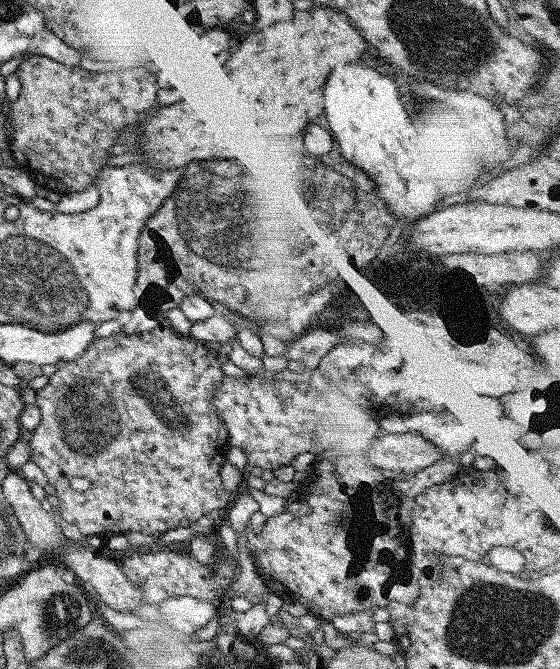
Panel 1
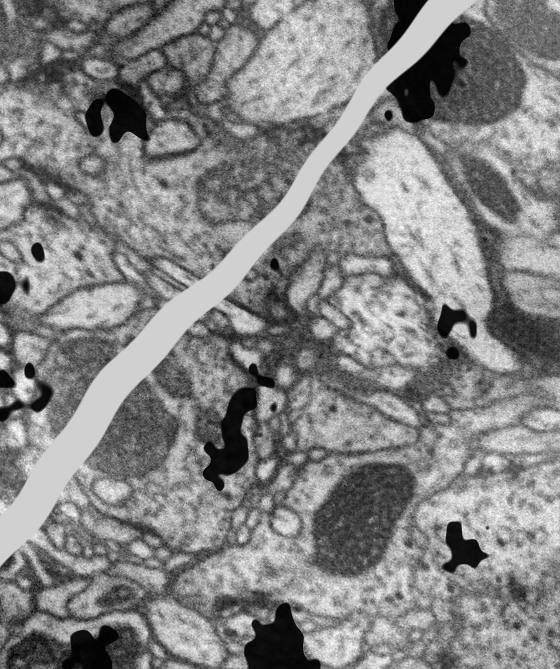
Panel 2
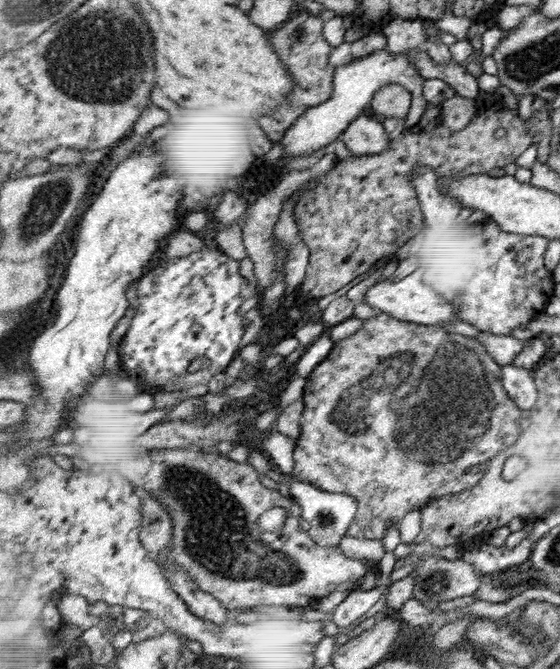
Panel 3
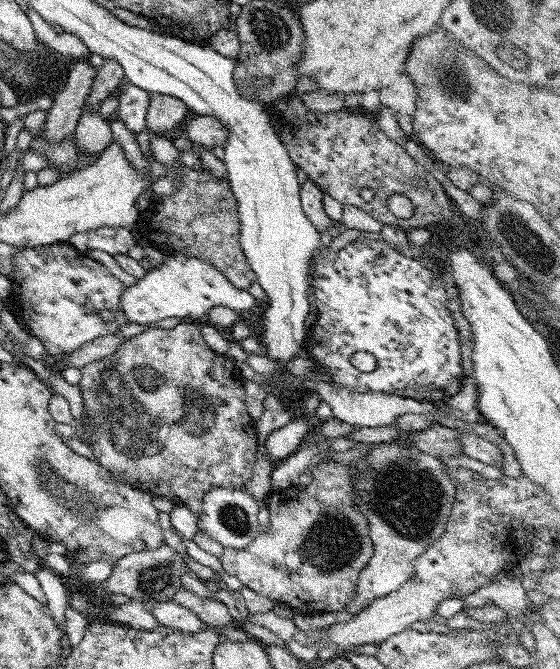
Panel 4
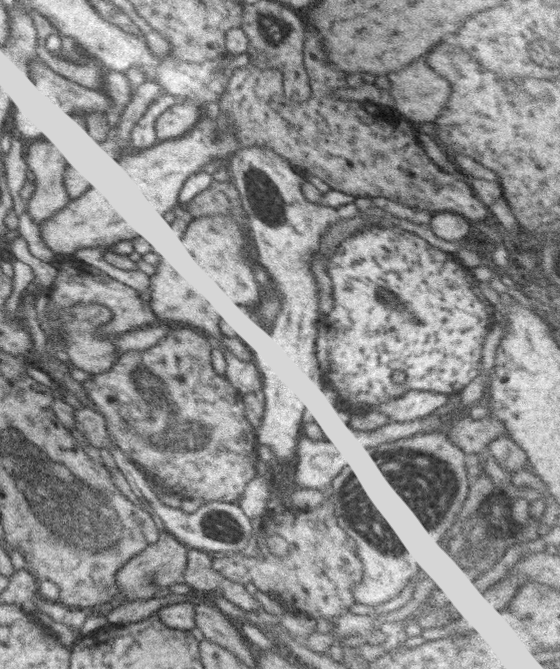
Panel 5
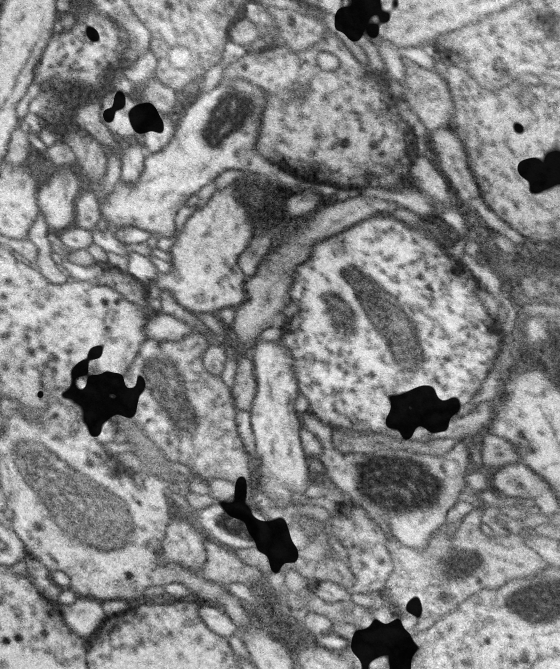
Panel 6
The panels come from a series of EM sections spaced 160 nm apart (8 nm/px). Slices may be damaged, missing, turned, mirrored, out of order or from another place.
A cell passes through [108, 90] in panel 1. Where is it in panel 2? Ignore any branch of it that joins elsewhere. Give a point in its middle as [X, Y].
[222, 210]

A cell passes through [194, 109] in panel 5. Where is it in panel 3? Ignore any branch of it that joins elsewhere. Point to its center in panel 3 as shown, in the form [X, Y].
[392, 101]

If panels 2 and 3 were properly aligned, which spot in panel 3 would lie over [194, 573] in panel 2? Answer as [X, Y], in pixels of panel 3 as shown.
[379, 570]

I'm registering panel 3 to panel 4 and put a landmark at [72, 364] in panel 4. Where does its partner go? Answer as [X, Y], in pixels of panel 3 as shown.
[488, 351]

